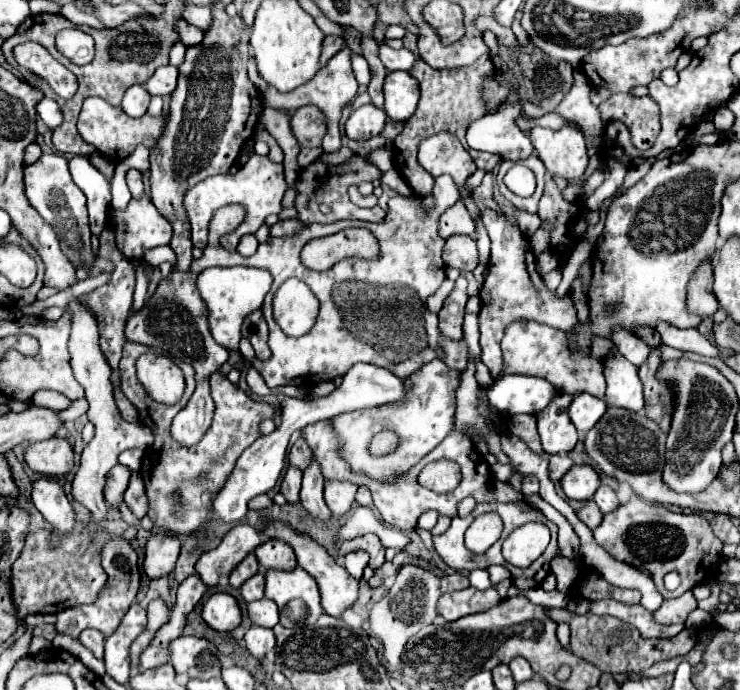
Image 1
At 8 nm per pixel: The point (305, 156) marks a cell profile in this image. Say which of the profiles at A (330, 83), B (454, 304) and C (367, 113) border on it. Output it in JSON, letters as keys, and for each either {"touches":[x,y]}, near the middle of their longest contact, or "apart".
{"A":{"touches":[323,113]},"B":"apart","C":"apart"}

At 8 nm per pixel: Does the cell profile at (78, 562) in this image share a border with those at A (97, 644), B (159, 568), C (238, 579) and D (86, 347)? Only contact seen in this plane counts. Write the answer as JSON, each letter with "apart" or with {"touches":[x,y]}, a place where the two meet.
{"A":"apart","B":"apart","C":"apart","D":{"touches":[89,532]}}

